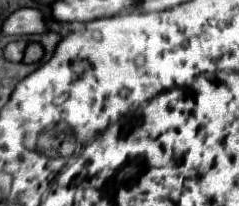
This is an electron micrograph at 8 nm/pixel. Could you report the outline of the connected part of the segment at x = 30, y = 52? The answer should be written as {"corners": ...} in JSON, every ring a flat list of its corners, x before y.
{"corners":[[29,42,27,48,25,48,23,62,25,62,25,64,33,64,33,62,37,62,41,56,43,56,43,48,41,48,41,44,37,44,37,42]]}

